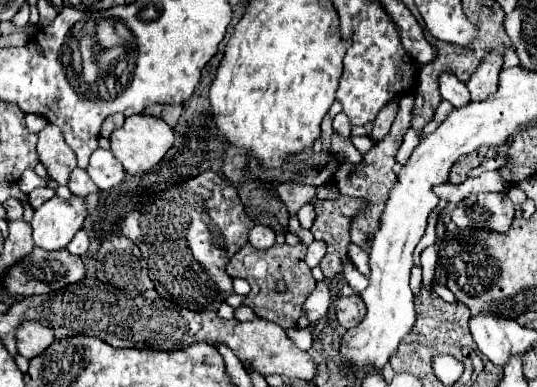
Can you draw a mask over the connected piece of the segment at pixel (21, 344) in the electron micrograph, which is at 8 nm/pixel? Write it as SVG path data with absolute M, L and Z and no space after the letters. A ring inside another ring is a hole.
M28 320L16 332L16 348L28 360L42 354L52 344L54 344L54 332L42 324L38 324L38 322Z

